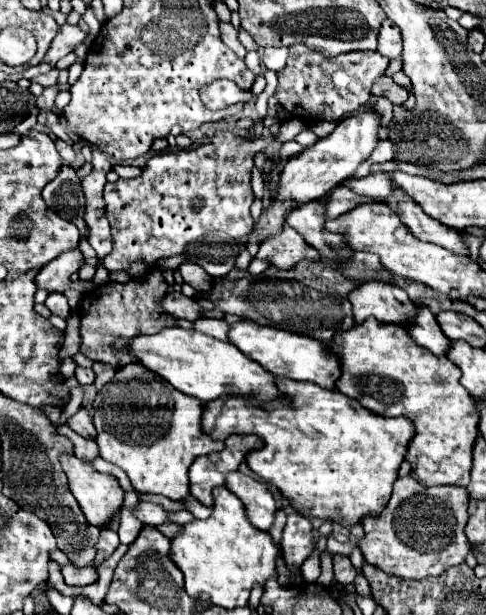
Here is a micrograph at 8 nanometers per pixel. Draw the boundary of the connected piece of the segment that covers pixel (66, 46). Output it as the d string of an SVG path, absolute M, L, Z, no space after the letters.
M70 23L60 25L58 35L52 39L48 53L44 55L44 61L40 65L36 65L36 67L28 67L24 73L20 73L20 77L32 79L32 77L36 77L40 73L48 73L50 69L56 67L58 59L62 59L68 53L72 53L84 39L86 39L86 35L78 25L70 25Z

